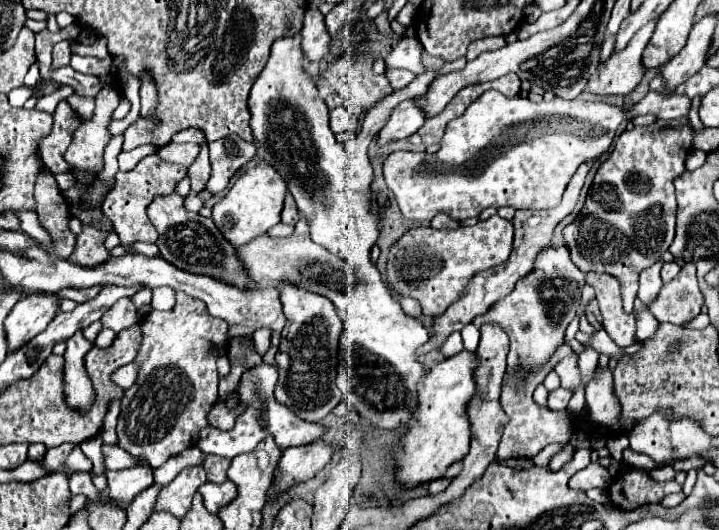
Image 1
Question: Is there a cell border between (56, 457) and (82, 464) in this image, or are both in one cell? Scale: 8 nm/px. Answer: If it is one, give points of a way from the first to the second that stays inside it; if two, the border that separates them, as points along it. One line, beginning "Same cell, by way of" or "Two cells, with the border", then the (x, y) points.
Two cells, with the border (75, 445), (74, 449), (72, 450), (72, 452), (70, 452), (70, 455), (66, 460), (65, 467), (67, 467), (67, 469), (77, 472)

